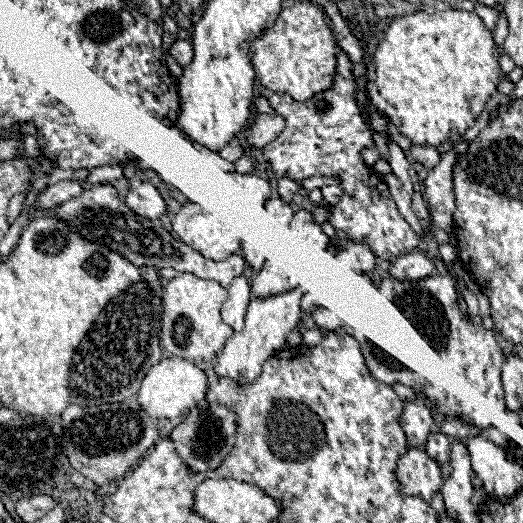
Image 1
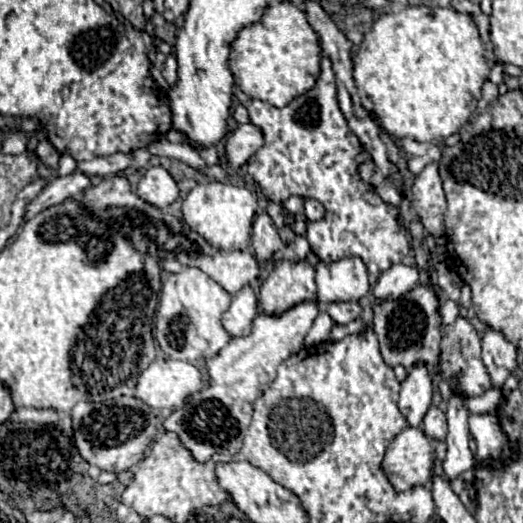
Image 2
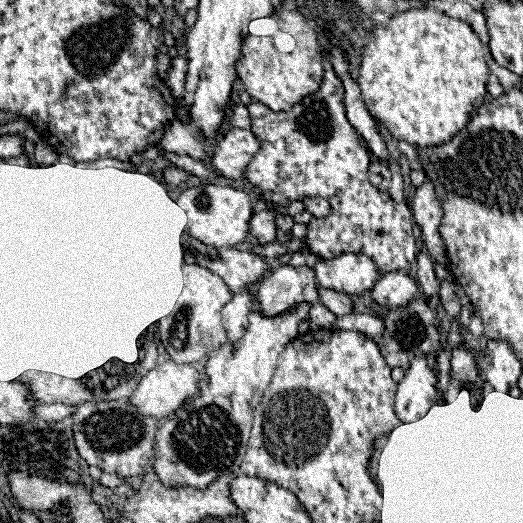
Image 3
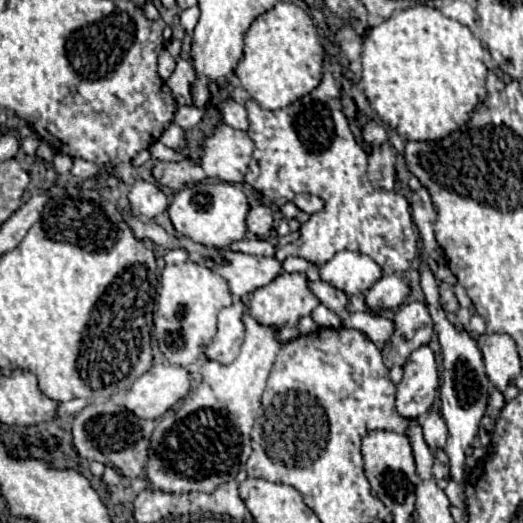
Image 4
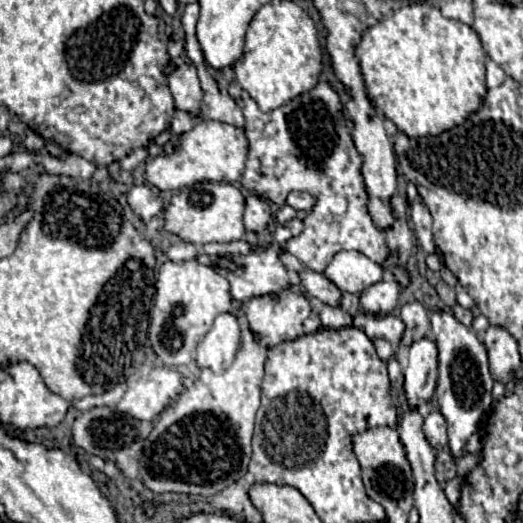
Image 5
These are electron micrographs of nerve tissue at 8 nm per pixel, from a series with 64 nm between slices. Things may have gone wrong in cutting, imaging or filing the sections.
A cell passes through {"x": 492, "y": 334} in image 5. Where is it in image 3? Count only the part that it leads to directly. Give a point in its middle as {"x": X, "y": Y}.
{"x": 503, "y": 369}

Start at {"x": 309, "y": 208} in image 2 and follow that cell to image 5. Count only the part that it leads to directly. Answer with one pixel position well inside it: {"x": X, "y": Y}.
{"x": 302, "y": 201}

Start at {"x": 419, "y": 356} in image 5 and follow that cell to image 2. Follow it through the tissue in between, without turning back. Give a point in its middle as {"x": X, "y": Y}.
{"x": 416, "y": 395}

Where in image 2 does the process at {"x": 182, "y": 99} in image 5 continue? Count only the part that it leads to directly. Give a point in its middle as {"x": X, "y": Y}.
{"x": 169, "y": 71}

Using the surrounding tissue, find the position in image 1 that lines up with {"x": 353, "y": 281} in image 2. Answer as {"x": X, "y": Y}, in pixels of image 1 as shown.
{"x": 360, "y": 256}

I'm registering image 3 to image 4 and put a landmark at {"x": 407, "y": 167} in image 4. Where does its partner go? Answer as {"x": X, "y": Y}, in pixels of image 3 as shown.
{"x": 407, "y": 167}

